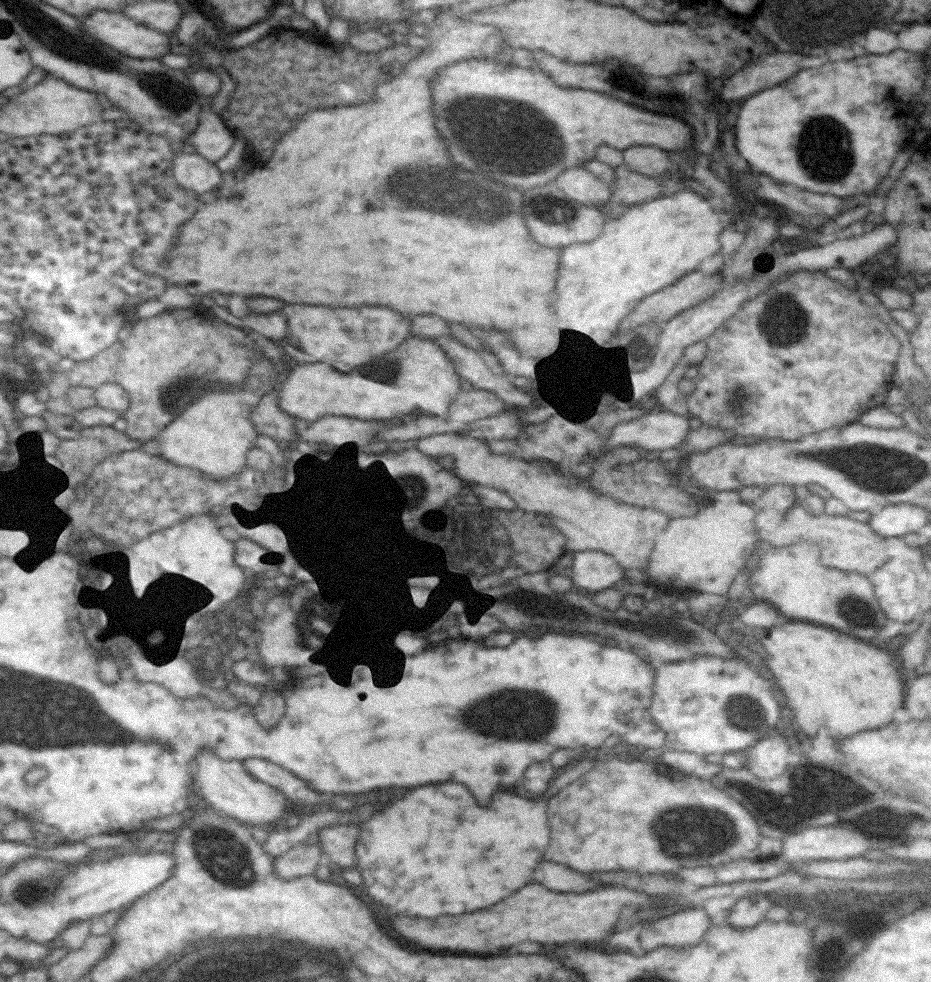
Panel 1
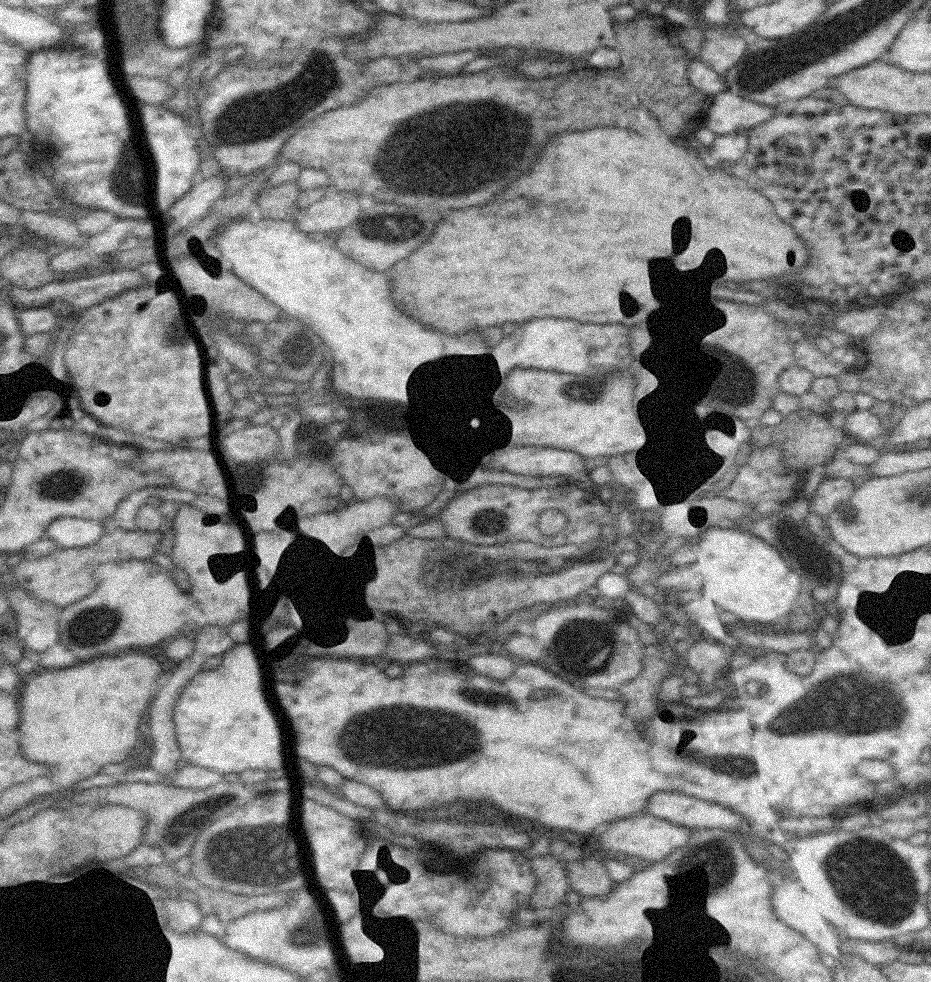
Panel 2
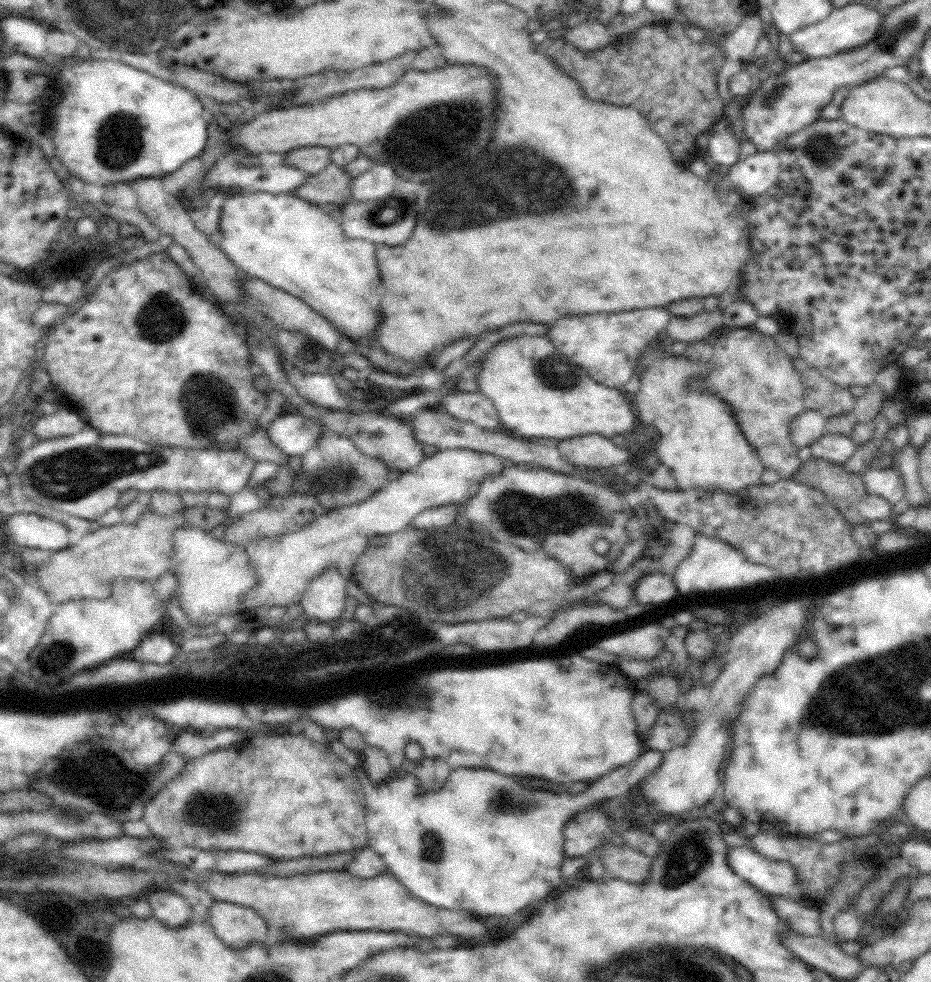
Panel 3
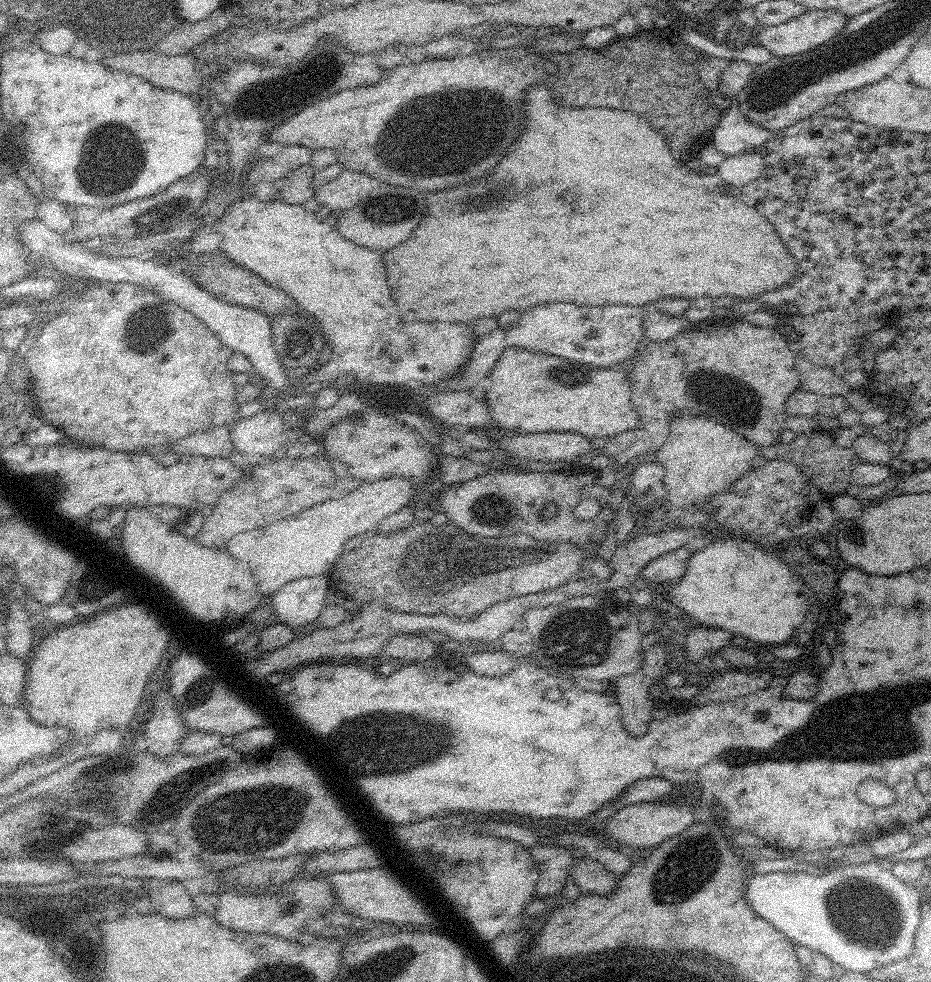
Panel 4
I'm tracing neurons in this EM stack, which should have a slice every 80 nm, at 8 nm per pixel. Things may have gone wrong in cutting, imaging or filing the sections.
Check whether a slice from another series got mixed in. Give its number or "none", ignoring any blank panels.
none

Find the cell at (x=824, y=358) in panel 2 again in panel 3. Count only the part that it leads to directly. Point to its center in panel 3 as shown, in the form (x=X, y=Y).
(x=820, y=395)

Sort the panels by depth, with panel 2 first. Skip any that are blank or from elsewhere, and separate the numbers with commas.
2, 4, 1, 3

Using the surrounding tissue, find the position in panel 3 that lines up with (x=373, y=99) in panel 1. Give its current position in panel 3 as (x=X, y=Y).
(x=572, y=98)

